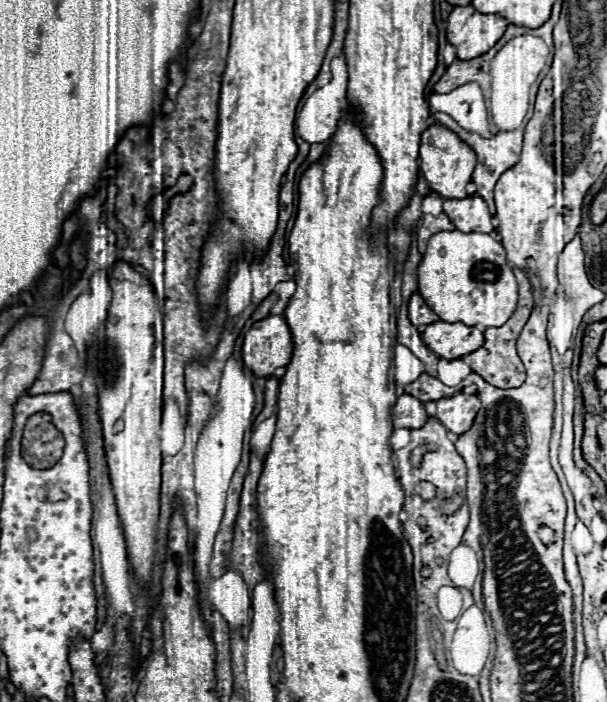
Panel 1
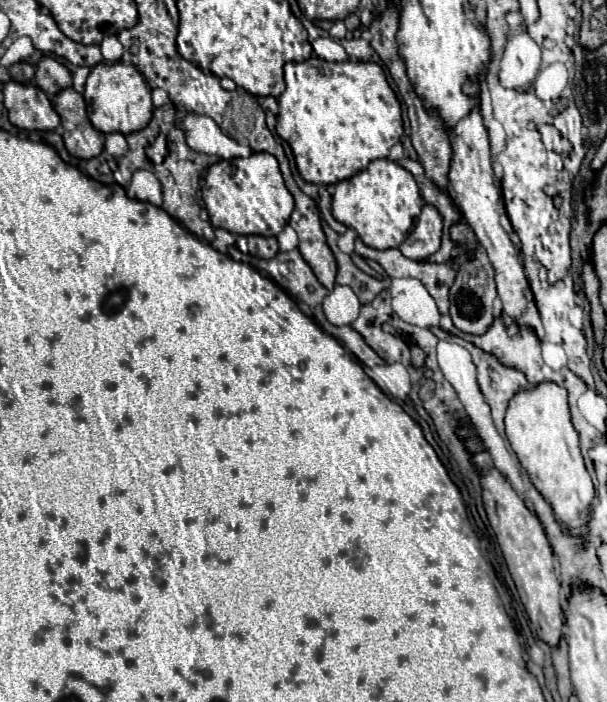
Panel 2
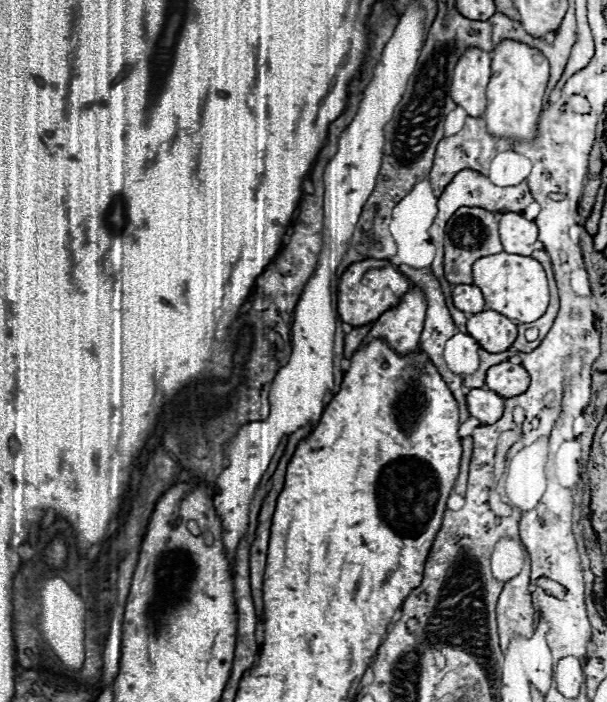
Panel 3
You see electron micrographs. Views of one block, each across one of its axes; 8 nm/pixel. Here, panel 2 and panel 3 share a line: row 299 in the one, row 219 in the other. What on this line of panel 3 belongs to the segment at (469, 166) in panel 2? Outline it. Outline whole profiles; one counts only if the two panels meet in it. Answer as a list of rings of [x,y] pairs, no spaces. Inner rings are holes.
[[[506,212],[500,220],[500,240],[504,252],[520,252],[520,256],[530,256],[534,252],[534,242],[538,240],[538,228],[522,214]]]

